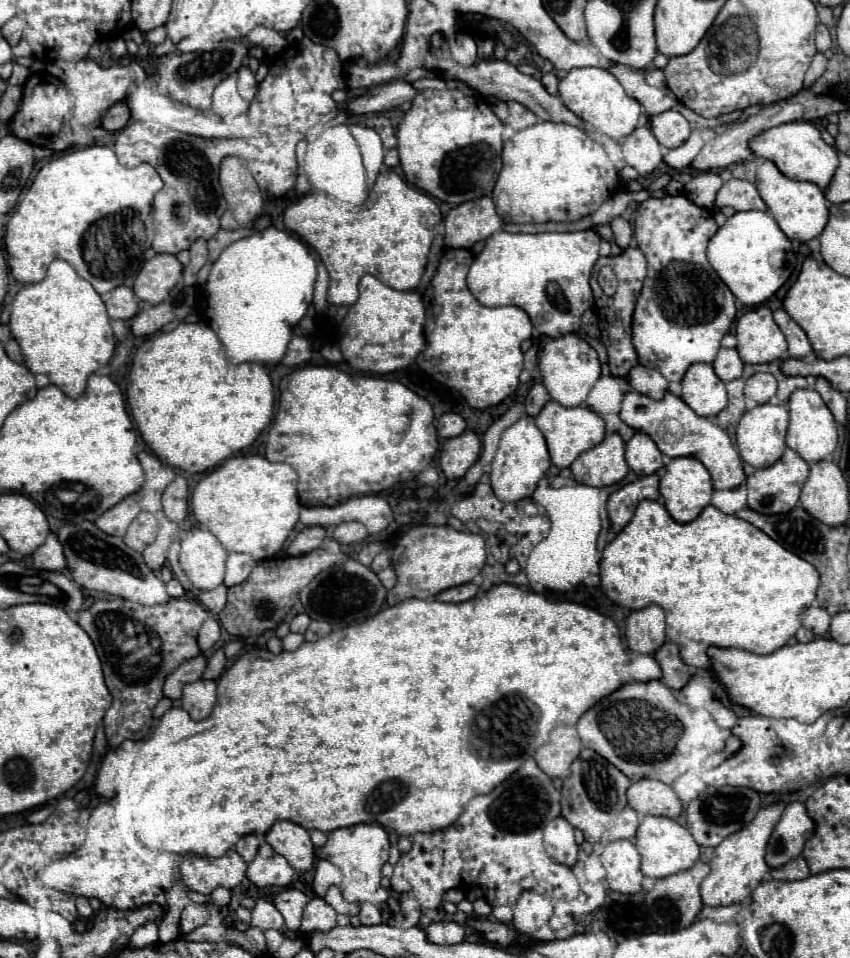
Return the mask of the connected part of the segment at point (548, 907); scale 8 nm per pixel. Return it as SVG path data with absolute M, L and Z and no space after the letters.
M522 890L520 898L514 904L514 926L524 932L530 934L534 930L540 928L540 924L544 924L554 912L554 904L550 898L538 894L536 890Z

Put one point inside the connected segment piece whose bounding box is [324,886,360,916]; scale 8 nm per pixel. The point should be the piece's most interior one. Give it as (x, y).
(334, 897)

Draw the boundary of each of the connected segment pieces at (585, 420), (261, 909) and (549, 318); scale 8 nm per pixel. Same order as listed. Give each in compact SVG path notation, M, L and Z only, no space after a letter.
M548 402L542 412L536 418L538 428L542 430L546 444L548 444L548 452L550 452L550 460L558 466L570 466L582 452L598 446L604 438L606 438L606 422L600 414L596 414L594 410L590 410L588 406L574 406L574 408L566 408L560 406L558 402Z
M260 898L260 900L256 900L256 906L252 908L250 926L258 926L262 930L268 930L268 928L280 930L284 926L284 920L272 902L266 902Z
M498 230L486 240L482 252L474 258L468 272L468 290L484 306L504 306L504 304L520 306L530 316L534 328L550 338L576 332L582 326L582 314L594 302L588 280L598 260L598 246L600 238L592 230L538 232L538 234L510 234L506 230Z

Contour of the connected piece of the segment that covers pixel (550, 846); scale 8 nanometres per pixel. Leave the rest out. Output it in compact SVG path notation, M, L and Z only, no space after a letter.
M562 816L550 820L544 826L544 848L554 860L572 866L578 854L578 846L574 842L574 826L570 826L570 822L566 822Z

